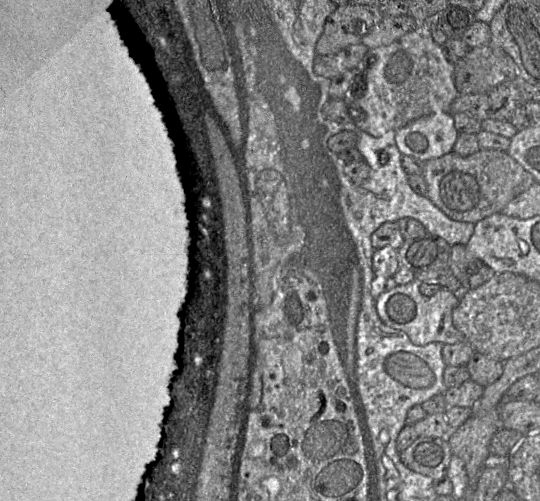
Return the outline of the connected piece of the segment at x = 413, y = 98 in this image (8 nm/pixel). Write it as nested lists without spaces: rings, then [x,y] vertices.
[[[417,22],[416,27],[386,46],[368,49],[356,70],[360,86],[349,92],[345,99],[352,122],[358,129],[379,138],[389,130],[398,130],[412,121],[437,112],[448,112],[459,95],[454,83],[454,63],[450,62],[429,30],[429,22]]]

